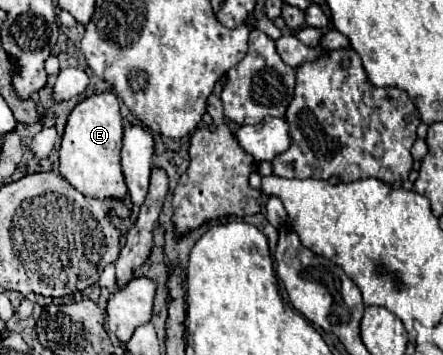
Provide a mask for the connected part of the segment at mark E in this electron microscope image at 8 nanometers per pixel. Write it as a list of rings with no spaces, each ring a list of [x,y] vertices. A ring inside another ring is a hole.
[[[99,92],[79,102],[69,118],[59,148],[61,176],[83,196],[89,198],[123,198],[127,194],[121,172],[123,126],[119,102],[113,92]]]

